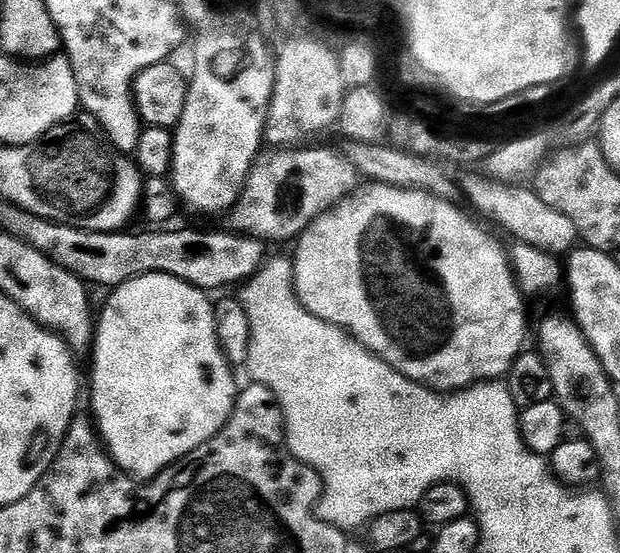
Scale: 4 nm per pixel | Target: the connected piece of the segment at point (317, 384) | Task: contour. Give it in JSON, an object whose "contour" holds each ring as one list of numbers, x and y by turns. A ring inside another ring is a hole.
{"contour":[[289,255,274,256,263,263,262,267,241,285,240,302,244,306,244,314,248,314,250,323,250,349,246,355,245,371,250,371,249,379,255,384,262,384,274,392,274,399,282,410,282,422,286,426,286,447,302,464,306,464,322,480,322,496,318,499,316,511,318,517,328,522,334,528,351,530,350,528,365,529,370,521,378,516,389,517,389,512,402,514,406,508,421,505,425,494,431,487,443,481,456,483,466,492,469,500,469,511,475,521,492,516,502,506,502,484,518,484,518,472,522,458,530,453,526,443,522,441,522,431,518,428,520,409,515,404,509,390,505,386,499,387,496,404,492,404,493,385,488,382,478,382,469,388,463,388,453,394,439,394,435,389,426,387,409,380,403,372,396,371,390,364,386,364,373,352,363,348,349,332,316,318,306,311,298,302,298,294,294,291,294,261]]}

